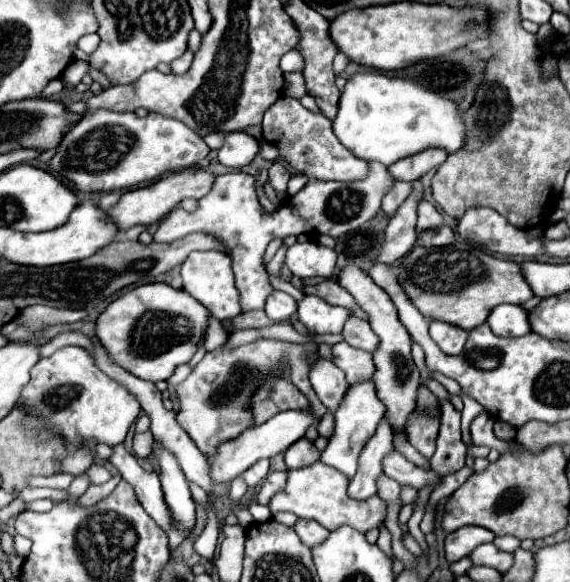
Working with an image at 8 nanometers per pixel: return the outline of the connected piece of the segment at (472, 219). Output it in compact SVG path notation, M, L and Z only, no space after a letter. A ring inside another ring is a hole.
M468 208L458 220L456 232L490 252L504 256L542 256L544 248L540 238L530 240L524 230L502 220L492 208Z

